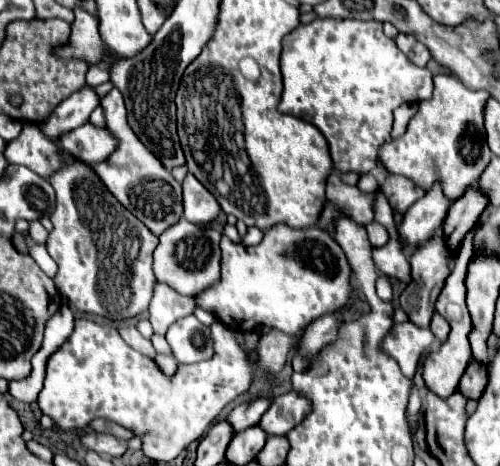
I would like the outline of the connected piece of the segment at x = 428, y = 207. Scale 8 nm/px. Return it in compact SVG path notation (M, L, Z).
M435 182L433 188L427 190L427 194L405 212L403 224L399 228L399 236L403 236L407 246L413 250L415 244L419 244L419 240L431 236L435 228L443 226L449 206L451 200L443 194L441 184Z

